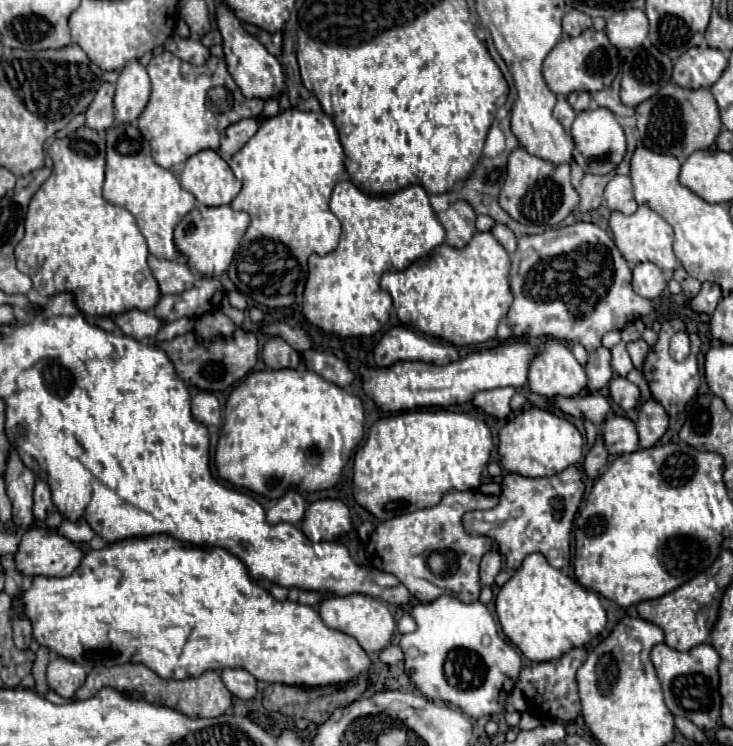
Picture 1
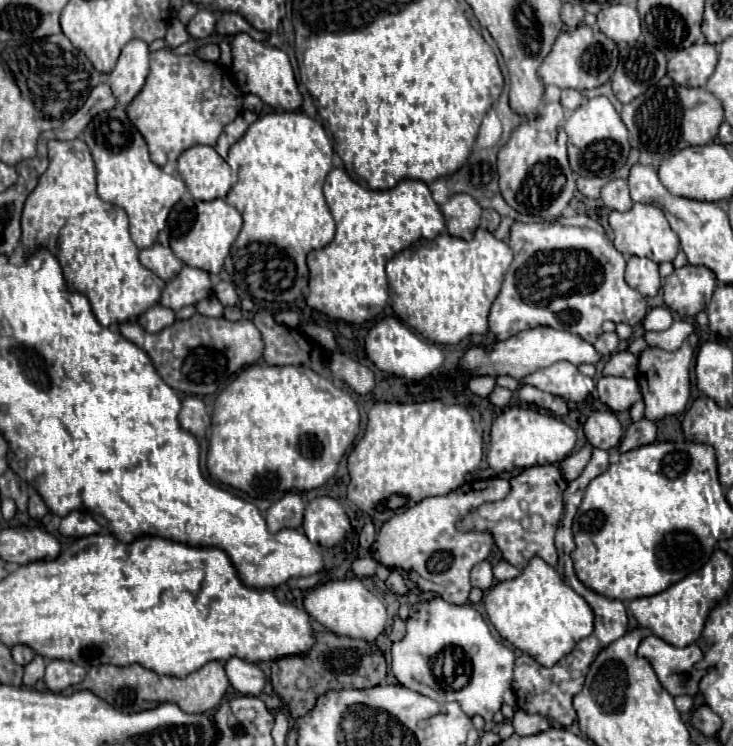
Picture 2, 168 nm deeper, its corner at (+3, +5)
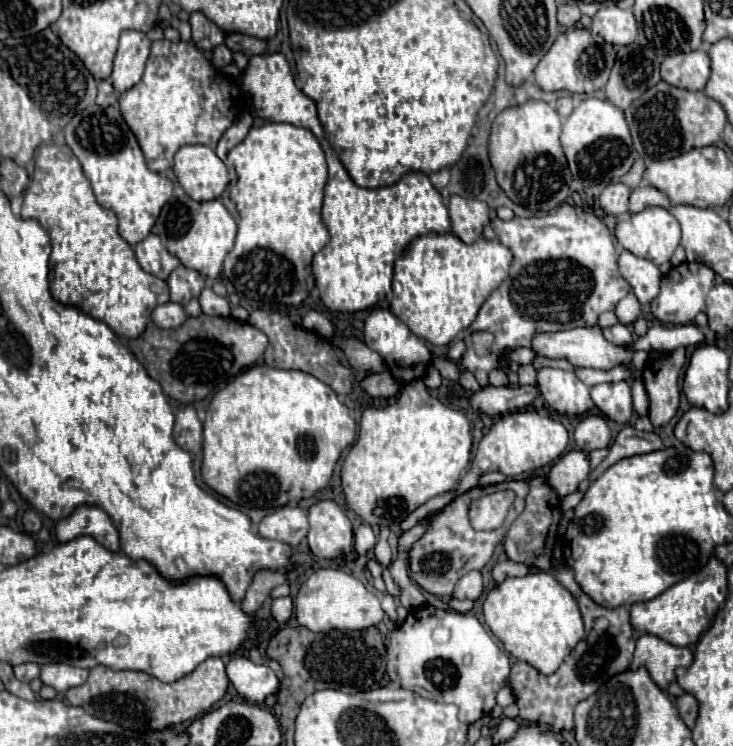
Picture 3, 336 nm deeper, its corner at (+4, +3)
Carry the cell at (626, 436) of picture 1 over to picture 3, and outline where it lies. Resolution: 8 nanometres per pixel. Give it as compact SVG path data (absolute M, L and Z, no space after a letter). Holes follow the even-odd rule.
M587 416L575 428L573 440L583 452L591 452L597 448L607 448L611 440L611 432L601 416Z

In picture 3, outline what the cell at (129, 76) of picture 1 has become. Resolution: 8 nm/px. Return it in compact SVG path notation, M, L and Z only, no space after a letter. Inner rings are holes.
M123 30L111 74L111 82L117 92L125 92L141 80L149 50L151 40L147 38L147 34L139 30Z

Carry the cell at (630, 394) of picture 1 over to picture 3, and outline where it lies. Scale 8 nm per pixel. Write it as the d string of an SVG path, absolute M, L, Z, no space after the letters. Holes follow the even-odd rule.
M615 382L615 384L597 384L591 388L591 398L595 406L613 422L627 424L633 414L633 400L629 384Z

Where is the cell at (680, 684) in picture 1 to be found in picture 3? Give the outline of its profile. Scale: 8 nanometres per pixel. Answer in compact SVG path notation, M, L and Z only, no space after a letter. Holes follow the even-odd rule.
M643 634L637 638L631 670L645 666L653 682L661 690L667 690L667 686L675 682L675 668L689 666L691 662L693 662L693 654L689 648L679 648L657 636Z

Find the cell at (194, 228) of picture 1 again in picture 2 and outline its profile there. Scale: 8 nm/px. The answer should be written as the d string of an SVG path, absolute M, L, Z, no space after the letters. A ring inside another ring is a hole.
M188 192L182 196L182 200L172 208L168 216L170 248L174 250L174 254L186 266L194 266L210 274L218 274L222 270L224 258L228 256L230 246L236 240L240 228L242 228L242 214L234 206L226 204L220 198L212 202L202 202L190 198Z

